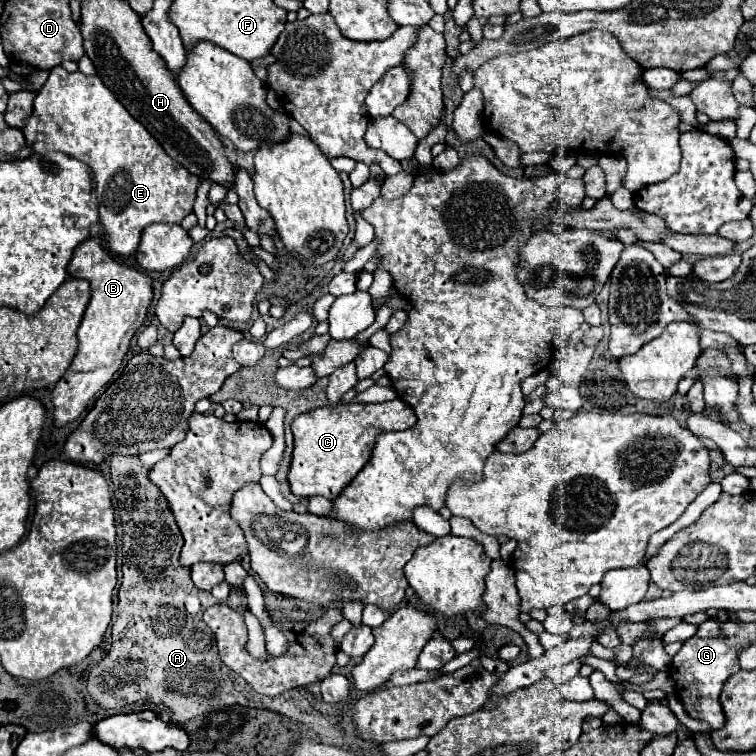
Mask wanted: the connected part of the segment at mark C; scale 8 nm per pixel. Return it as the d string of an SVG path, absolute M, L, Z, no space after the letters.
M401 399L367 405L363 403L347 403L333 407L319 407L307 413L301 413L293 419L291 431L295 437L295 449L289 467L289 487L291 493L307 499L307 497L325 497L329 501L337 499L341 491L357 477L357 473L365 467L371 457L375 437L383 431L403 431L417 423L415 411Z

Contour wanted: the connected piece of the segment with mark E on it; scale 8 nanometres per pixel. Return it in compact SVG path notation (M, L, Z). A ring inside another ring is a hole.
M53 67L49 79L35 97L33 113L25 119L23 133L27 145L43 155L47 151L59 151L87 163L95 173L99 223L107 241L109 253L117 257L129 257L137 251L141 233L151 223L181 223L193 213L193 201L199 187L199 177L191 175L183 165L171 159L165 149L145 131L145 127L129 115L129 111L115 99L115 95L103 85L99 77L87 77L79 71L69 73L63 67Z

